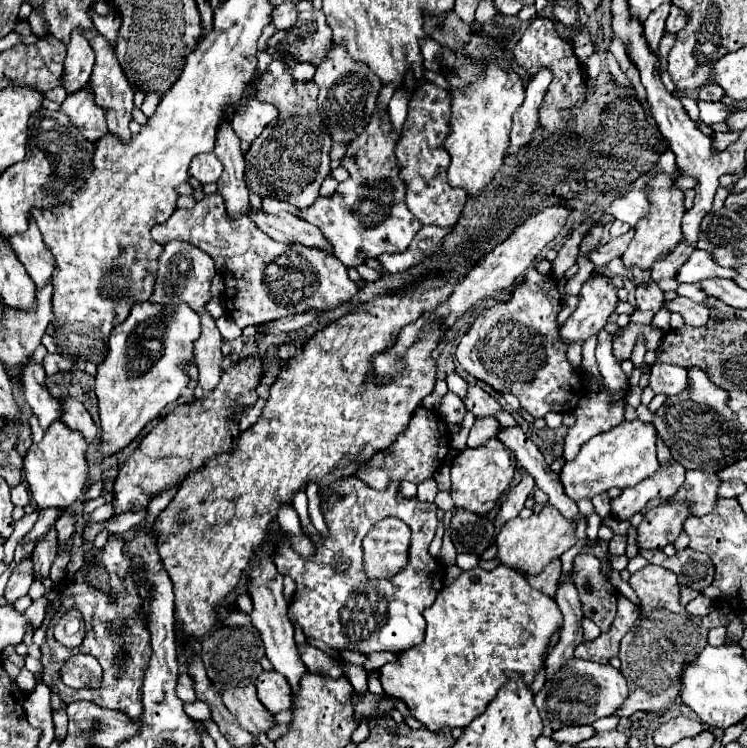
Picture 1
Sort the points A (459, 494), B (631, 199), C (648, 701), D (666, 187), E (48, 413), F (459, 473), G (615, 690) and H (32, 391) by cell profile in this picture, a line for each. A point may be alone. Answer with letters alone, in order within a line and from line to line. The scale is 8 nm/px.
A F
B
C
D
E H
G

